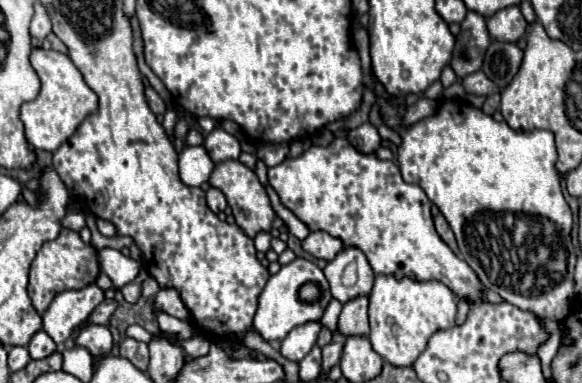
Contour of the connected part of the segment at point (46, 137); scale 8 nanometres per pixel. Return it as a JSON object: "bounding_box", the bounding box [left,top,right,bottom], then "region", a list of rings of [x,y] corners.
{"bounding_box":[20,48,98,152],"region":[[[34,48],[30,62],[42,80],[42,90],[36,100],[26,102],[22,106],[20,118],[24,122],[28,142],[38,150],[54,152],[62,142],[66,142],[76,132],[76,128],[84,122],[86,116],[98,110],[98,96],[86,86],[82,74],[66,54],[60,54],[56,50]]]}

